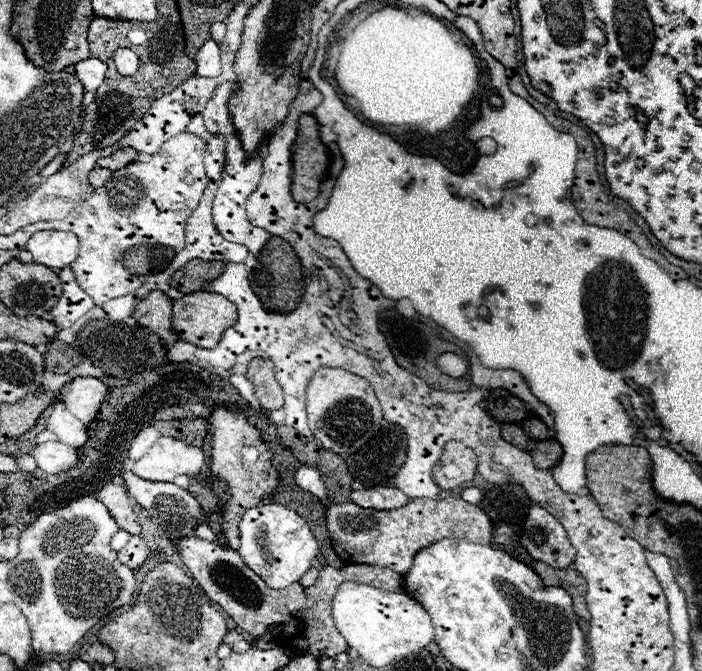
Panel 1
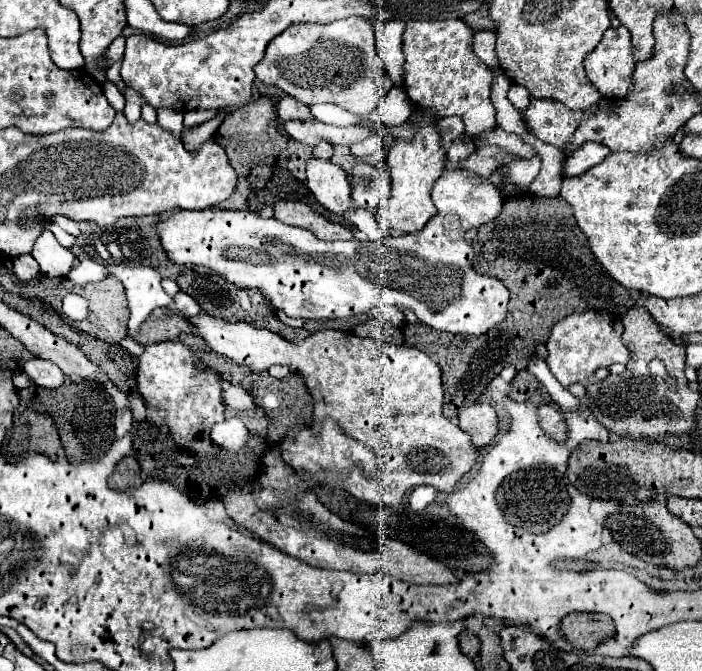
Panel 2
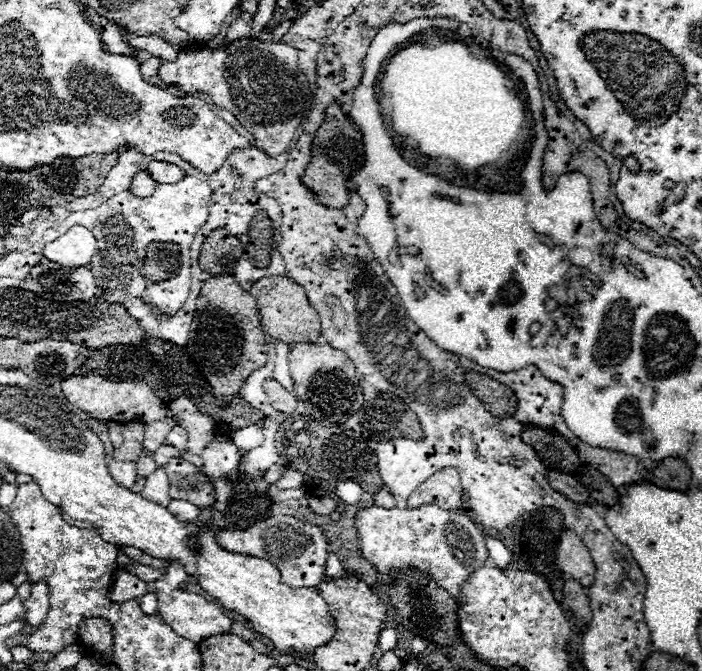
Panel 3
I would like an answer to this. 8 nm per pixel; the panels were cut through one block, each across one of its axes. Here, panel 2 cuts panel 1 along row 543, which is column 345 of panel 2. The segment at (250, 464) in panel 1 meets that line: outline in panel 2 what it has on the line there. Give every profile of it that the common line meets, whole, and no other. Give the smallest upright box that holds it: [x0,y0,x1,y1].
[274,200,354,240]

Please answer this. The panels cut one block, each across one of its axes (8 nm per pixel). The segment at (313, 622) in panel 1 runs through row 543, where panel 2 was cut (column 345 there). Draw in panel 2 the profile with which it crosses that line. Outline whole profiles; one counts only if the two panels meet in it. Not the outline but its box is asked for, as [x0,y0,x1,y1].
[306,156,354,214]

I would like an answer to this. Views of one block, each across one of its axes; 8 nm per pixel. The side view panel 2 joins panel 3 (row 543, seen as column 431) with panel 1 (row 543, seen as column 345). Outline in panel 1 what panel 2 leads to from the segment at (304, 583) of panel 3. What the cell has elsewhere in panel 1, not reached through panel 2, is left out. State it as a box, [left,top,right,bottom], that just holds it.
[240,504,318,588]

